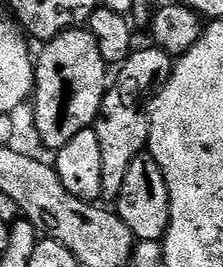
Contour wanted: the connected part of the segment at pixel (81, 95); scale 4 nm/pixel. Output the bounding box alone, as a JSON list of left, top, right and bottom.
[35,28,109,152]

